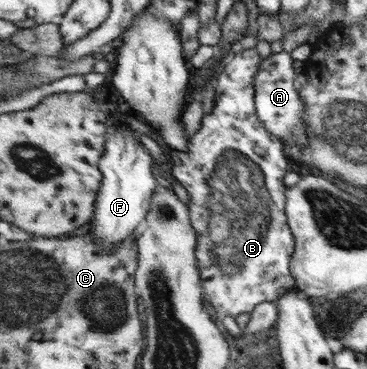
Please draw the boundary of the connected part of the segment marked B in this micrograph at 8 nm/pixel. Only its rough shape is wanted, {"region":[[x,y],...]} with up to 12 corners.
{"region":[[238,49],[216,109],[165,148],[205,300],[251,314],[297,287],[287,147]]}

